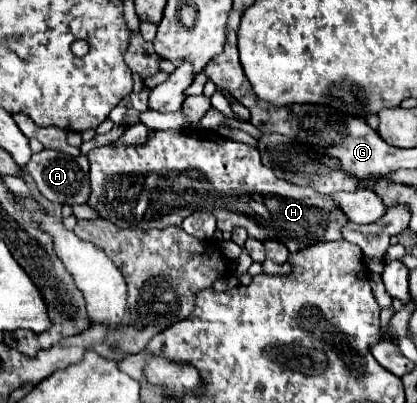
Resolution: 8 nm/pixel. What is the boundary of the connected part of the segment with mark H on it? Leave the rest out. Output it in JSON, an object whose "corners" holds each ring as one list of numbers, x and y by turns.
{"corners":[[153,130,147,142,137,146,99,146,89,154,91,162,91,194,87,204,99,214,99,218,113,222,119,228,151,230,181,226,181,222,195,210,207,210,215,214,219,230,245,228,251,238,279,240,289,252,297,252,315,242,331,242,341,238,341,228,347,224,347,216,333,204,329,196,279,180,273,172,261,164,259,152,243,142,225,140,217,132,209,130]]}

